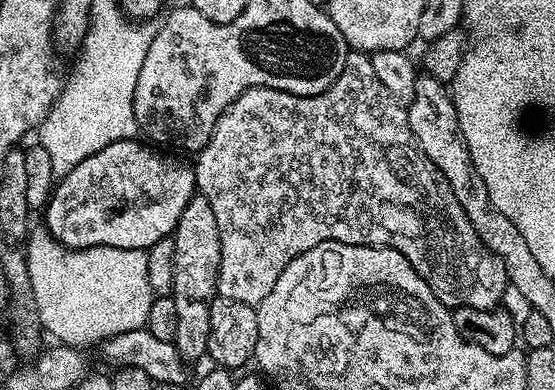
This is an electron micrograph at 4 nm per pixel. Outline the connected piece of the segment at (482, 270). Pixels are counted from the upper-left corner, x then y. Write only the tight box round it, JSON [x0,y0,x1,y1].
[194,51,509,311]

